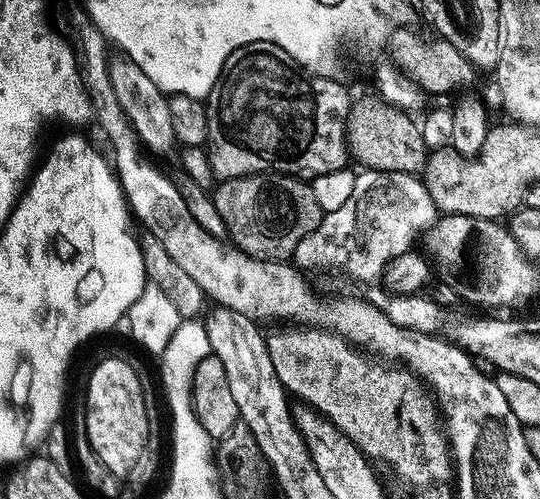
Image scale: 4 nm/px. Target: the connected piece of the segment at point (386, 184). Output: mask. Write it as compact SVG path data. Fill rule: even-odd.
M365 169L358 174L355 189L351 189L351 197L347 197L347 201L339 209L322 214L321 224L311 233L307 233L307 237L303 237L299 245L295 245L291 259L298 268L306 272L317 271L320 267L342 267L353 279L376 280L384 271L385 265L396 255L410 250L409 238L412 237L413 231L420 232L429 227L438 215L437 206L427 193L424 182L416 174L407 171Z

